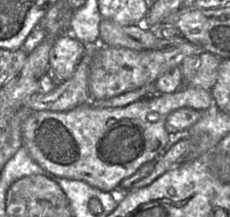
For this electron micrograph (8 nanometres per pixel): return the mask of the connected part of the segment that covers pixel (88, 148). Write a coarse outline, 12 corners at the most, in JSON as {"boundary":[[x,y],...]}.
{"boundary":[[183,86],[125,107],[34,111],[22,145],[105,192],[173,144],[171,112],[212,109]]}

